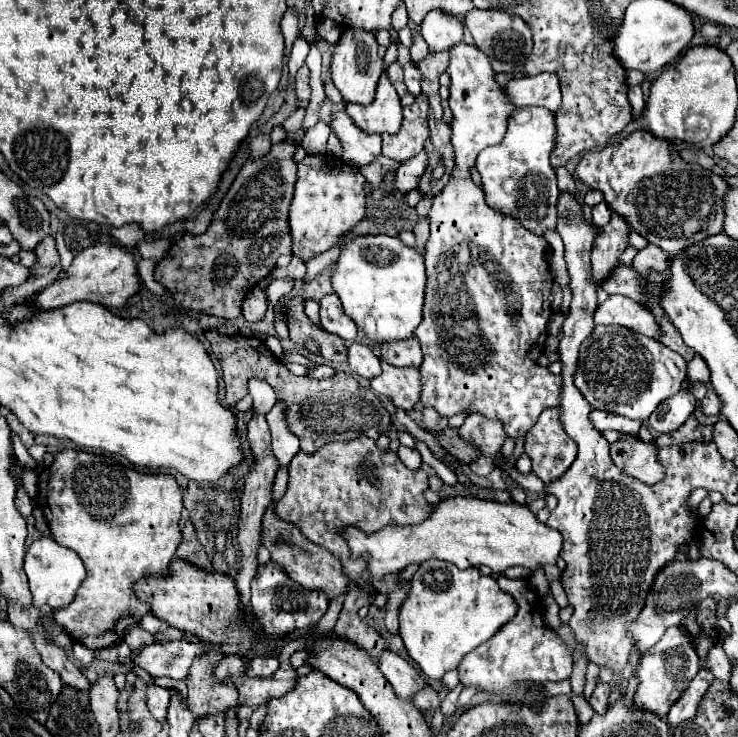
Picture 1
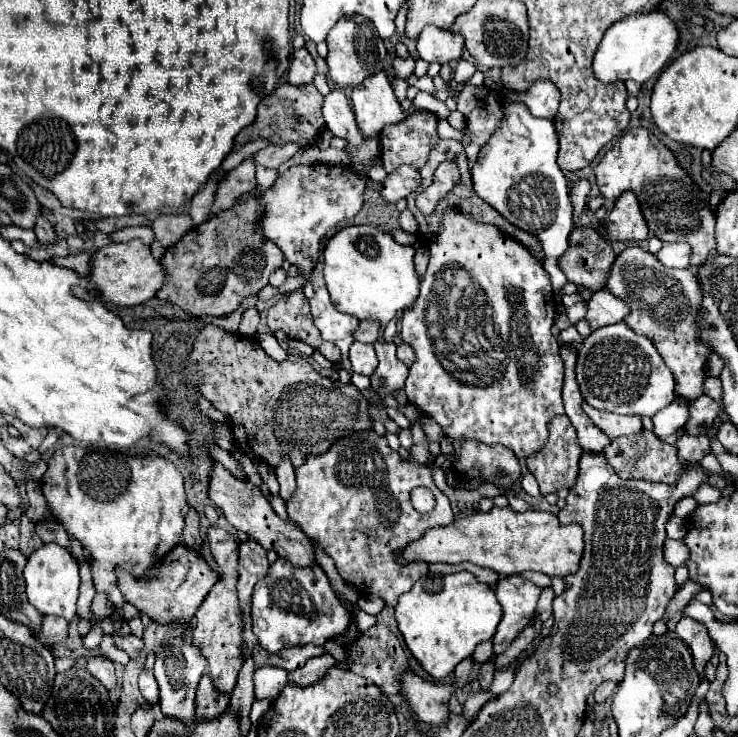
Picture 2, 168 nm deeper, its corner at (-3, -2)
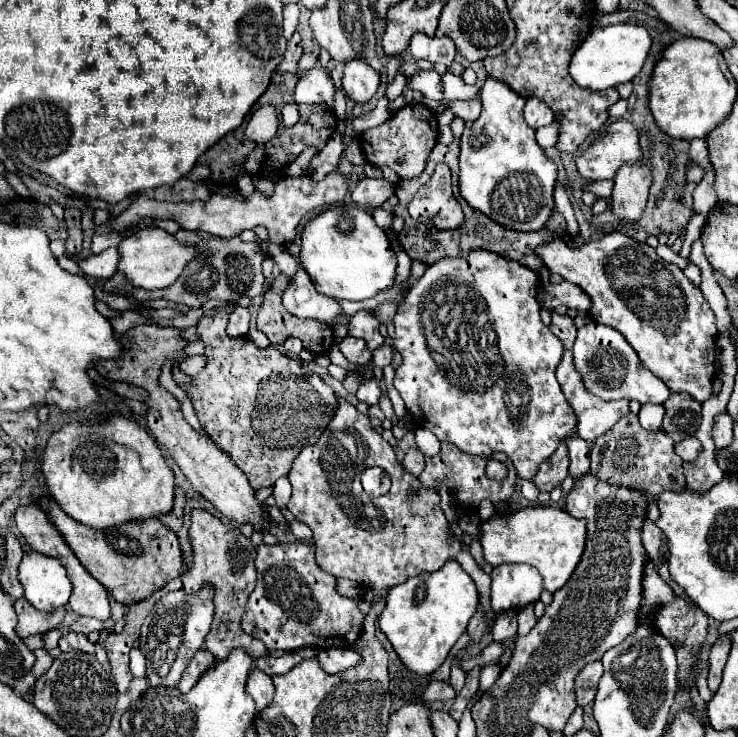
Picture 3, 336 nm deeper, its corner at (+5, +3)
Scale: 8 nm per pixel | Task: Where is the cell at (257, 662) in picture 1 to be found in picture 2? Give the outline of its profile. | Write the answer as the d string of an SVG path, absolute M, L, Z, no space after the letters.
M265 666L255 670L255 698L273 702L287 684L287 672L283 668Z

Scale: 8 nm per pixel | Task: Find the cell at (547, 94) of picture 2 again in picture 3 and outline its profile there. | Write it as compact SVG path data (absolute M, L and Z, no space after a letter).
M531 97L525 103L525 121L531 123L533 129L539 129L543 125L549 125L555 121L555 115L551 111L551 107L547 107L547 103L543 103L543 99Z

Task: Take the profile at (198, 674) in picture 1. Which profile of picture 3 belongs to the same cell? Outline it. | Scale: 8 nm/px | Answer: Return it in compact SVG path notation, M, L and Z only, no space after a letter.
M201 509L191 511L189 537L193 543L195 559L193 559L193 565L187 569L187 573L183 575L183 589L191 593L201 591L205 585L213 589L215 615L213 615L211 631L207 633L207 639L205 639L205 649L211 651L211 655L215 655L217 661L227 659L233 649L243 649L249 655L253 655L253 659L267 657L269 655L267 647L259 643L259 639L243 633L241 629L241 615L243 615L247 597L255 587L255 565L253 565L257 555L255 547L247 537L241 535L239 529L233 529L221 523L217 517Z

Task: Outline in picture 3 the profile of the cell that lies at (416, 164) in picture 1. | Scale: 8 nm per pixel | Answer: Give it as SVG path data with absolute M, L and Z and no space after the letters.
M385 177L379 179L361 179L351 193L351 199L361 207L381 207L395 193L395 183L387 181Z

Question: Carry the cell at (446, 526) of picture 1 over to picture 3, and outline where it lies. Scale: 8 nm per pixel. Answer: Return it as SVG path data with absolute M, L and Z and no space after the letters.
M527 507L511 515L495 513L481 523L483 559L493 567L503 563L527 563L539 569L545 589L555 593L561 589L577 567L585 549L585 519L575 519L563 509L555 507Z

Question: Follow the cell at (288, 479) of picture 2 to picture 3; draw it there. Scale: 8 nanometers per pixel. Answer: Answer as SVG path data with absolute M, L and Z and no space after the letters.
M277 481L273 489L275 489L273 491L273 497L277 499L277 505L285 507L287 501L289 501L289 497L291 497L291 485L287 481Z

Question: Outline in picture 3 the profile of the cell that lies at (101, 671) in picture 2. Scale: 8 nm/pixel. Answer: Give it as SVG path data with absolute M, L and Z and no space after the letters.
M67 633L59 639L61 651L83 651L87 655L95 655L95 645L81 633Z

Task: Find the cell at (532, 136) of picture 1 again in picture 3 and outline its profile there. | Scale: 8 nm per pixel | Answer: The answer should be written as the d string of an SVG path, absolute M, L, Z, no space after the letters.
M487 79L481 87L479 97L483 97L483 109L479 119L471 129L463 131L461 137L461 157L459 157L459 191L461 197L477 211L485 213L493 221L501 223L503 227L517 229L517 231L537 231L547 227L553 217L555 209L555 183L557 183L557 167L545 155L535 139L535 129L529 127L523 119L523 105L525 99L515 95L511 87L499 83L497 79Z

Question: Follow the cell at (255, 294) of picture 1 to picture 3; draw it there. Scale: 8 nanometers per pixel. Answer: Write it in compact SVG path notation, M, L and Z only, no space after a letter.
M235 305L235 309L229 313L227 335L229 337L245 337L247 331L249 331L249 311L245 307Z

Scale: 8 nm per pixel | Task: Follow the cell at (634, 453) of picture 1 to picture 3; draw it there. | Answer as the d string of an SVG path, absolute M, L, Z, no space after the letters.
M633 413L625 415L607 435L595 439L591 447L591 473L609 483L643 491L649 497L685 489L683 461L673 451L673 439L663 431L645 431Z

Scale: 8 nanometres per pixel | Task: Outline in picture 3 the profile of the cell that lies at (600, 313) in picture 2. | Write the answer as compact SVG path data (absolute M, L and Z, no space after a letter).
M561 281L557 285L541 283L539 285L539 303L545 309L557 309L559 305L565 305L567 309L577 309L579 313L587 313L591 309L591 299L587 299L587 293L581 287L575 287L573 283Z

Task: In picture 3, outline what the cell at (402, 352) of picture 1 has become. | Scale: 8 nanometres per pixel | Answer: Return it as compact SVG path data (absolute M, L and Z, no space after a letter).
M385 343L383 347L379 347L379 349L375 351L375 355L373 355L371 361L375 361L377 367L385 367L385 365L391 363L391 359L393 359L393 347Z

